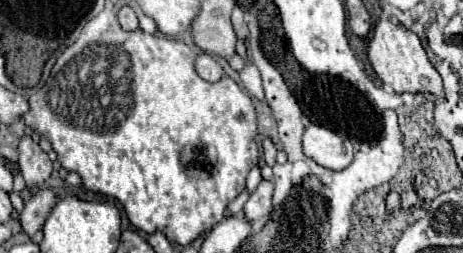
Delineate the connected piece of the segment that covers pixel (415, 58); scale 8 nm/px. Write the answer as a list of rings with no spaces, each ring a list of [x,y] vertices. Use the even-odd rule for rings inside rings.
[[[381,18],[375,24],[373,38],[371,38],[369,48],[367,48],[367,56],[369,56],[369,62],[375,70],[375,74],[381,78],[381,82],[389,84],[397,94],[403,94],[403,92],[413,92],[413,94],[431,92],[431,94],[443,96],[441,76],[433,68],[433,64],[429,62],[427,54],[421,46],[421,40],[411,30],[407,30],[399,24],[393,24],[387,18]]]

